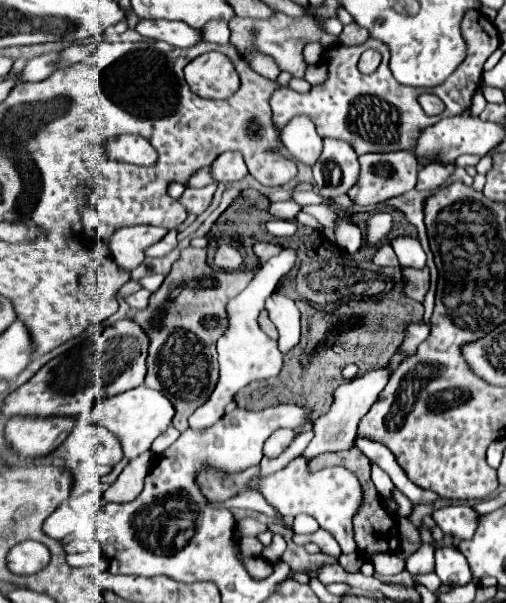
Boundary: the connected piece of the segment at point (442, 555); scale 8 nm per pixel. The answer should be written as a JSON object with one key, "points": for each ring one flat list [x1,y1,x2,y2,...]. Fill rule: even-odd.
{"points":[[440,548,440,550,436,550,434,572,442,580,442,584,462,586,462,584,472,582,472,572,468,568,468,562,456,548]]}

